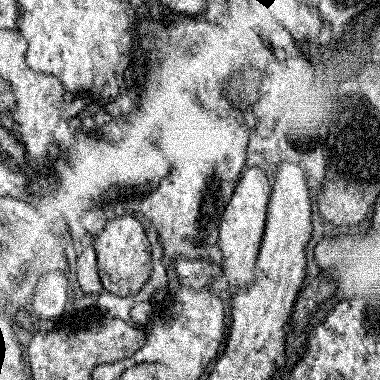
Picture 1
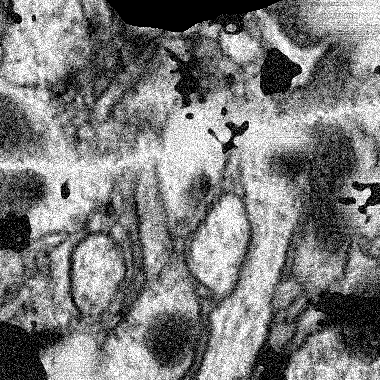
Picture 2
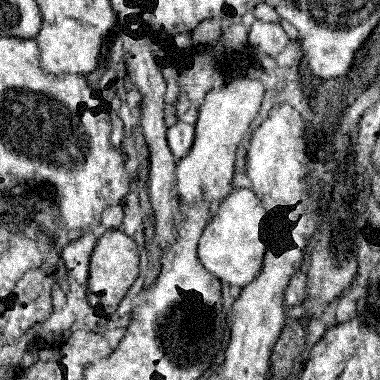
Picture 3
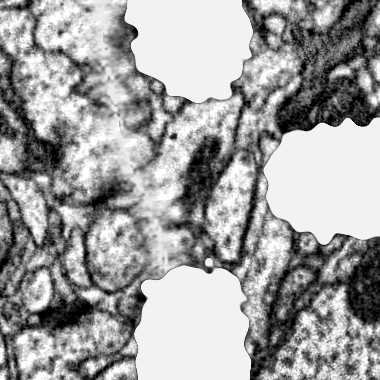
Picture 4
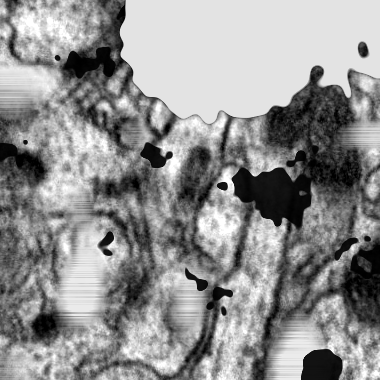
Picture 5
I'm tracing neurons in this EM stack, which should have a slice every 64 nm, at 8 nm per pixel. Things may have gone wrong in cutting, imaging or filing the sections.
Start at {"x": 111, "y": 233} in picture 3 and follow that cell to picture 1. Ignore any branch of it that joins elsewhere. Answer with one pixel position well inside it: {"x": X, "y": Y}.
{"x": 123, "y": 253}

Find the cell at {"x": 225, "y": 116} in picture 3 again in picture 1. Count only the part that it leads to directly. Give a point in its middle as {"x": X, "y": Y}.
{"x": 185, "y": 210}

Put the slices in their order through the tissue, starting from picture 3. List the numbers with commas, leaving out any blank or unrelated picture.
3, 2, 5, 4, 1

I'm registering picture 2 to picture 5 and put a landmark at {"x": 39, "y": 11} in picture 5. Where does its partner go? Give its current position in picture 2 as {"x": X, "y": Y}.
{"x": 29, "y": 33}

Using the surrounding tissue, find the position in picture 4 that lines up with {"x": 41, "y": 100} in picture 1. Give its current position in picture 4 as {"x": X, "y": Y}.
{"x": 49, "y": 77}

